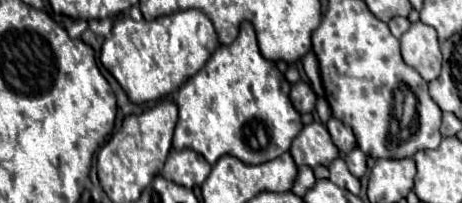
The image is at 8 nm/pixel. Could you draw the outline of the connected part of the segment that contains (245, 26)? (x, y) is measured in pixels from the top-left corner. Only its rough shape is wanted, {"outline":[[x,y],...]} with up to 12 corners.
{"outline":[[251,22],[181,86],[173,148],[263,164],[303,128]]}

